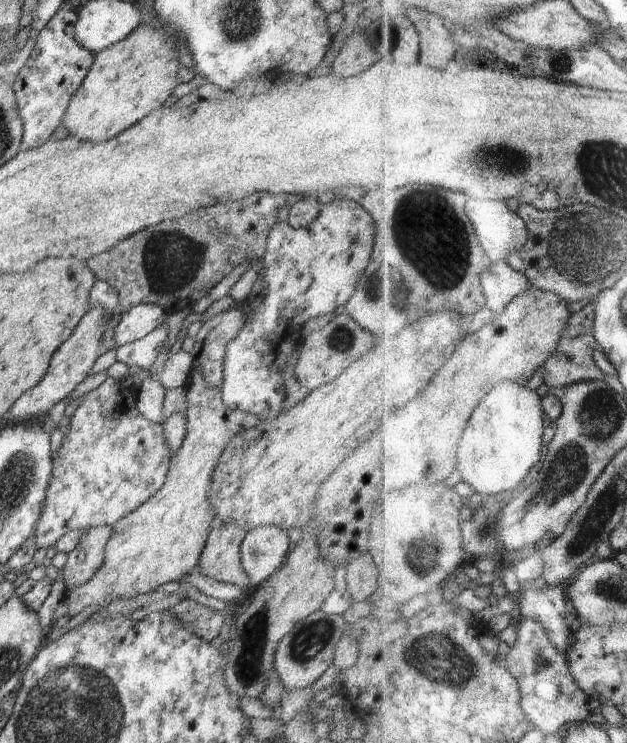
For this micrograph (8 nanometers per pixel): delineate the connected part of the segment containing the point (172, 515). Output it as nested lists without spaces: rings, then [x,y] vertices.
[[[195,366],[186,385],[186,434],[181,446],[171,455],[170,470],[164,486],[138,510],[127,514],[112,527],[112,538],[104,548],[102,568],[82,586],[67,590],[62,602],[68,604],[70,615],[80,614],[88,606],[109,604],[124,597],[137,597],[156,591],[172,580],[181,581],[200,562],[200,555],[210,529],[216,524],[216,514],[210,506],[208,492],[212,474],[228,442],[262,420],[242,410],[230,410],[222,402],[222,390],[208,386],[206,378]]]

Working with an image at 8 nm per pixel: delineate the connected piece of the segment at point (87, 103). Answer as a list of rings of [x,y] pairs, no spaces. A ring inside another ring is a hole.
[[[142,22],[124,40],[96,53],[88,74],[67,106],[62,120],[64,128],[76,138],[88,138],[98,143],[118,136],[126,128],[134,126],[136,122],[158,110],[166,99],[172,96],[172,90],[179,84],[178,71],[182,64],[178,59],[178,45],[166,32],[154,28],[154,24]]]

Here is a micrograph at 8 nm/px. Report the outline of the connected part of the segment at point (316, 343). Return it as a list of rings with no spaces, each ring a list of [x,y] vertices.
[[[342,314],[328,322],[321,330],[304,333],[301,339],[301,349],[294,366],[296,380],[309,391],[316,390],[319,386],[334,380],[347,366],[356,362],[374,346],[374,338],[362,328],[350,315]]]

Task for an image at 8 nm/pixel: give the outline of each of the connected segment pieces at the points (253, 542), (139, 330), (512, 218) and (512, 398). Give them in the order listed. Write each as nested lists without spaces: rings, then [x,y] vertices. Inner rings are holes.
[[[256,526],[246,533],[240,547],[242,568],[252,585],[268,580],[288,556],[292,542],[278,526]]]
[[[139,304],[122,313],[118,326],[114,328],[116,347],[124,346],[136,339],[144,338],[167,320],[168,313],[155,304]]]
[[[472,198],[472,200],[469,199],[468,206],[470,206],[470,218],[474,218],[482,244],[486,246],[486,252],[490,254],[490,258],[494,258],[494,262],[506,258],[512,250],[522,250],[526,246],[530,238],[526,222],[506,204],[506,201]]]
[[[506,380],[492,390],[474,412],[460,444],[458,464],[466,474],[466,482],[486,500],[518,488],[533,467],[544,460],[544,414],[548,417],[542,400],[537,389],[518,380]]]

